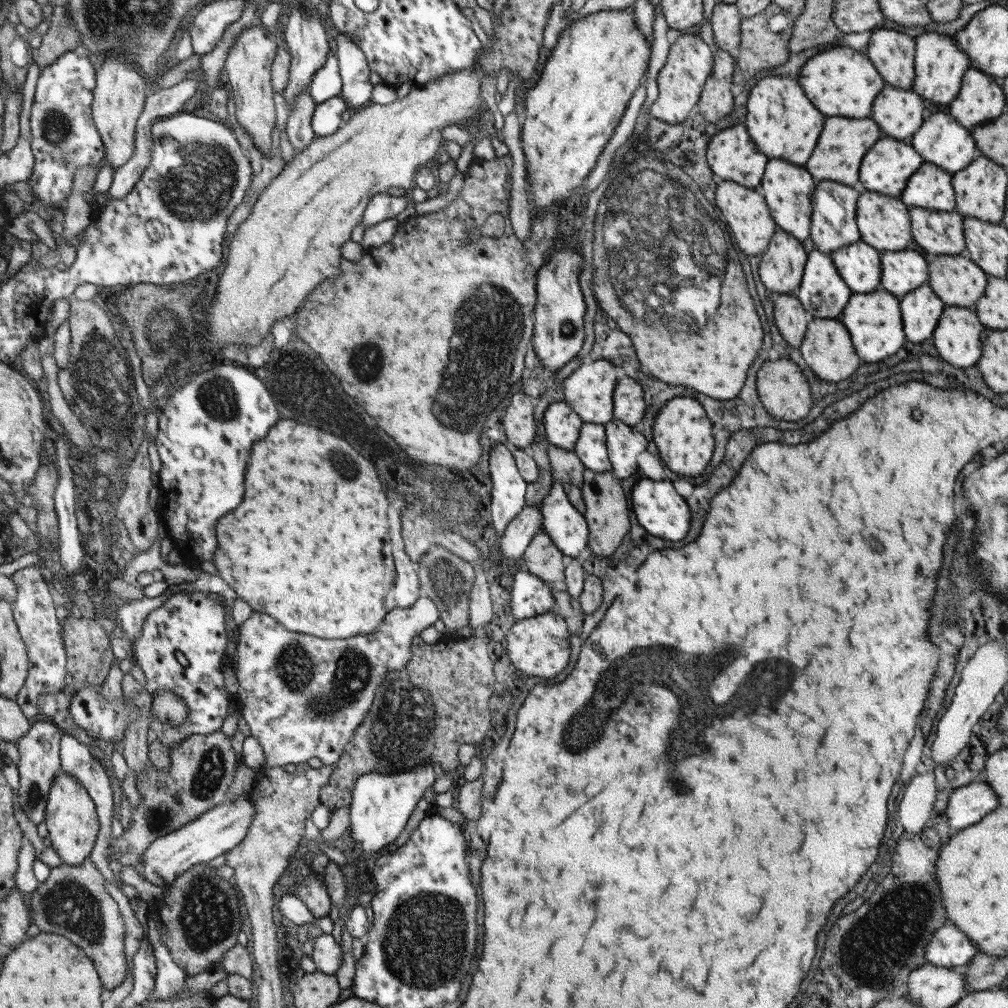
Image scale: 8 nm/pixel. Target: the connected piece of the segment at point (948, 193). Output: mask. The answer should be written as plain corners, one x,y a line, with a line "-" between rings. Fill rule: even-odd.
925,162
906,183
899,199
908,209
956,211
956,194
952,174
930,162

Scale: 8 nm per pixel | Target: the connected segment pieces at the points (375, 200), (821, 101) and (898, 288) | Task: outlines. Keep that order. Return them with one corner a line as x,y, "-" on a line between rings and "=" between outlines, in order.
388,193
376,194
370,198
368,206
363,215
362,224
366,226
374,226
384,220
397,217
400,212
404,212
408,208
408,199
406,197
392,196
=
833,45
809,58
800,70
800,86
806,98
824,116
844,116
844,118
866,118
872,113
872,103
885,87
885,81
875,70
870,59
848,46
=
919,250
883,251
881,284
890,294
901,298
928,283
929,268

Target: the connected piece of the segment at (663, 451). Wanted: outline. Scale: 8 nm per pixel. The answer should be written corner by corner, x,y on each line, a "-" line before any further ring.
674,398
668,400
666,406
662,406
662,412
656,416
654,424
654,444
658,446
658,452
664,465
674,473
688,476
700,476
710,464
710,458
714,454
714,436
712,436
712,422
706,416
702,402
692,398

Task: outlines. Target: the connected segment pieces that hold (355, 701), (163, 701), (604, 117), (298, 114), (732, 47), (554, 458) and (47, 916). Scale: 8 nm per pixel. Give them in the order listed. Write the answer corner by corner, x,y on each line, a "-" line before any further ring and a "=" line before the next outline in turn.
422,595
410,608
394,608
384,624
372,634
356,634
346,640
314,638
306,634
288,632
272,616
252,612
237,629
235,639
237,662
235,674
239,681
238,698
242,701
242,717
250,727
250,734
258,739
264,759
270,769
286,764
305,765
309,758
319,758
323,766
338,762
352,740
356,728
362,724
372,708
374,694
388,675
406,668
412,658
412,638
428,626
439,625
439,612
430,598
=
158,690
153,694
150,720
170,724
173,728
183,728
188,720
188,705
178,694
170,690
=
632,8
624,10
602,10
602,12
594,12
594,14
580,17
578,21
574,21
574,23
566,26
566,29
560,33
557,44
546,59
540,81
527,92
527,99
525,100
526,118
524,118
522,132
520,132
520,141
522,141
522,151
524,151
524,157
526,157
526,171
528,171
526,178
528,178
528,183
530,183
530,212
534,215
536,215
537,210
543,210
545,206
554,204
556,207
558,205
557,200
570,198
574,188
585,185
588,175
594,166
596,166
598,156
600,156
602,150
608,144
608,140
612,138
614,128
619,125
620,119
624,116
629,100
634,96
634,92
638,90
638,87
643,82
646,84
647,71
649,70
650,48
652,48
652,45
646,39
646,35
640,31
640,27
636,25
634,16
632,14
=
306,88
296,96
294,106
290,109
286,134
296,153
304,152
316,136
312,130
312,113
315,108
316,104
310,96
309,88
=
718,1
713,8
711,25
714,32
714,41
718,48
738,56
740,46
741,16
735,4
726,4
=
552,445
549,447
548,453
552,478
561,484
570,484
581,488
584,483
582,472
586,468
580,461
580,457
574,451
569,452
=
90,859
80,866
62,863
52,867
48,879
28,897
32,923
42,933
53,933
68,938
80,946
94,962
104,988
112,990
126,978
124,952
125,923
116,900
106,891
105,878

